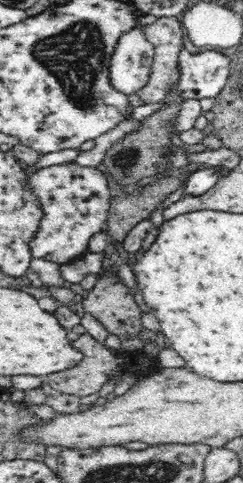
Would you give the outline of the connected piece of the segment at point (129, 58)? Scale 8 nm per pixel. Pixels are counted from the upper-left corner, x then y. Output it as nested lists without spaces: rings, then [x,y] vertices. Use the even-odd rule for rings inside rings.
[[[137,26],[122,34],[110,61],[110,84],[124,94],[134,94],[148,84],[153,63],[153,46],[143,33],[144,26]]]

